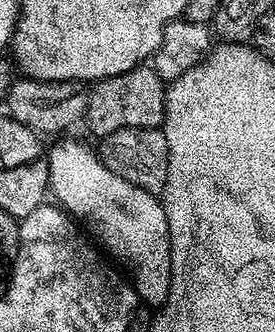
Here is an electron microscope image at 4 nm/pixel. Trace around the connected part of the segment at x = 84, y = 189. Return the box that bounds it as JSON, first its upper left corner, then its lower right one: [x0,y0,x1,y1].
[50,143,170,309]

